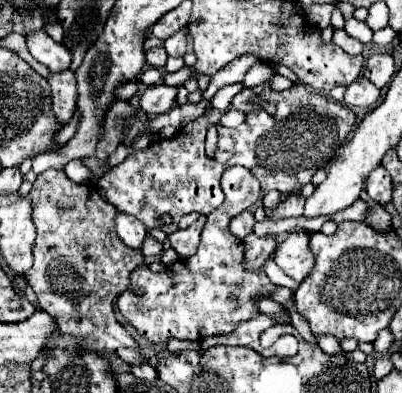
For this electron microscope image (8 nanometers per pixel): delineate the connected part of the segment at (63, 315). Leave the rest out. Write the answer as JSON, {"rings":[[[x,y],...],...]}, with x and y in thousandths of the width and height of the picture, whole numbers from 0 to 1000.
{"rings":[[[132,427],[92,443],[92,458],[82,463],[82,483],[72,489],[72,499],[82,509],[82,565],[92,580],[92,606],[82,626],[87,672],[57,702],[92,748],[97,784],[137,809],[147,845],[192,855],[216,891],[291,901],[321,931],[361,921],[351,885],[341,880],[331,855],[286,814],[281,799],[281,763],[321,733],[326,692],[356,672],[351,636],[311,626],[306,616],[296,616],[296,601],[286,595],[291,529],[256,509],[241,478],[187,468],[162,448],[157,433]]]}

